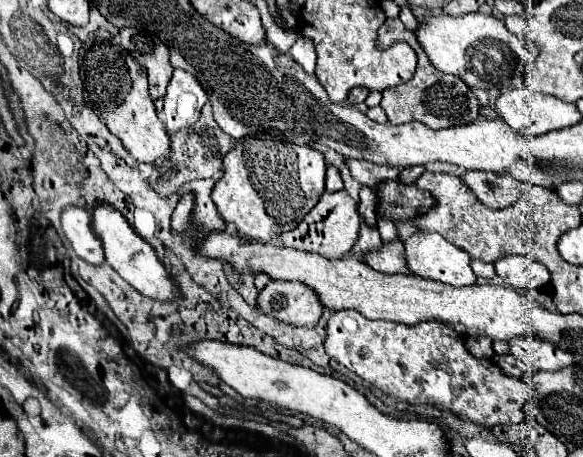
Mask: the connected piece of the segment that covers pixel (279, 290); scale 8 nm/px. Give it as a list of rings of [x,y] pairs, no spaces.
[[[270,281],[258,295],[258,307],[266,315],[296,327],[314,327],[322,313],[318,295],[292,281]]]

